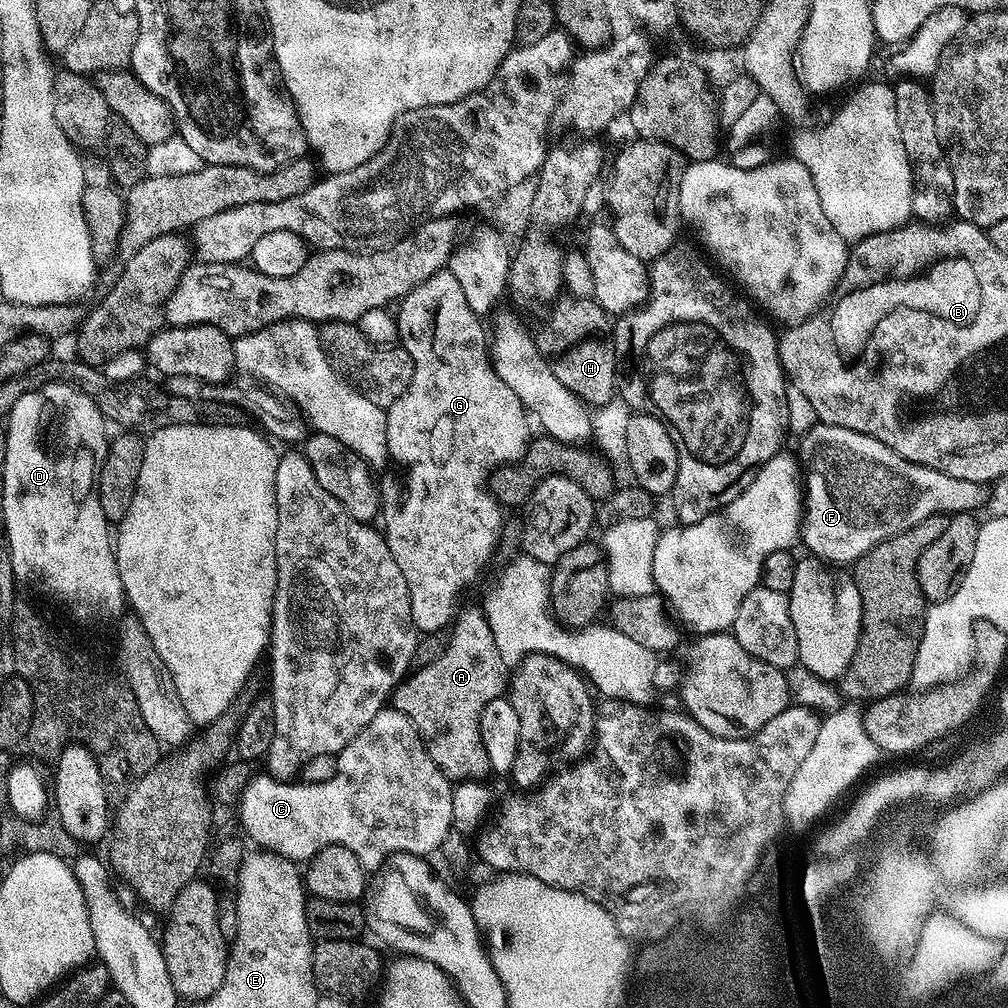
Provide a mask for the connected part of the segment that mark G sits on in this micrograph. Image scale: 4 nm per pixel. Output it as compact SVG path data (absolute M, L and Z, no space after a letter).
M450 271L436 272L430 278L426 278L426 282L422 282L410 292L406 294L403 300L399 301L398 309L395 313L396 325L398 326L398 334L400 339L398 341L399 347L403 351L408 352L410 358L412 359L412 365L414 366L414 374L410 378L410 386L406 390L406 394L402 394L402 398L398 398L398 402L394 402L394 406L387 408L388 417L386 418L386 442L388 443L388 459L394 465L397 464L396 472L397 476L392 476L389 478L385 484L381 483L379 485L378 491L380 494L380 503L382 505L382 521L384 520L384 525L382 525L382 531L384 534L384 540L390 546L390 554L394 554L394 562L398 562L398 570L402 570L402 574L406 578L406 586L408 587L408 597L410 598L410 610L412 611L412 620L416 624L416 631L420 634L427 634L429 632L436 632L440 628L448 628L449 625L453 623L454 617L457 615L458 607L456 608L456 603L460 600L460 591L463 590L467 584L472 584L476 580L476 575L483 570L488 564L488 559L494 556L497 551L500 534L502 531L502 519L500 520L500 512L502 513L501 505L497 504L496 500L493 499L491 491L486 490L486 485L488 483L489 475L494 469L499 468L502 464L511 464L513 460L522 458L522 454L528 448L528 442L530 439L530 433L528 433L528 420L530 424L530 416L524 407L524 403L518 398L518 394L514 394L514 390L510 390L510 386L506 386L506 382L502 382L502 378L498 378L496 369L490 359L489 353L486 351L486 336L484 340L484 328L482 325L481 317L476 316L470 306L466 303L466 298L462 295L462 286L458 286L458 278L454 278L454 274Z

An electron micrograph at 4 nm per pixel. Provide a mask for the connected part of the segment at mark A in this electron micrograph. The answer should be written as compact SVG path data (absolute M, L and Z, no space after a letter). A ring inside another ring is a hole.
M468 608L463 612L464 609L451 625L450 646L446 646L446 650L442 650L442 654L434 658L434 662L416 668L411 675L401 680L390 697L391 707L410 718L422 738L424 749L428 751L430 758L434 758L438 770L442 770L442 774L453 782L483 781L486 777L484 775L489 775L489 759L486 758L486 750L480 741L480 715L486 702L501 699L503 692L500 691L503 688L505 691L506 688L506 665L502 662L500 651L494 642L487 615L476 608Z

